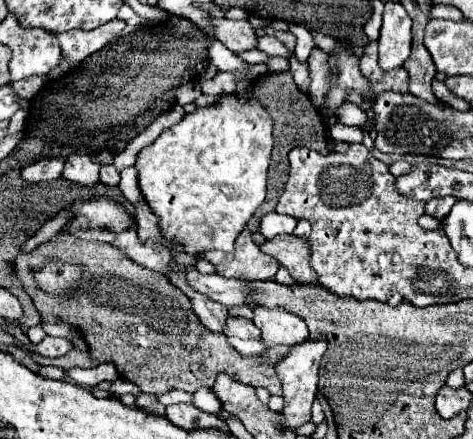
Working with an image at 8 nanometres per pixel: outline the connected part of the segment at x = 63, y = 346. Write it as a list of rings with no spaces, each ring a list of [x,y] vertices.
[[[45,336],[39,344],[27,344],[23,346],[29,352],[35,352],[39,356],[47,356],[47,358],[61,358],[65,354],[69,354],[73,350],[73,344],[65,338],[53,338],[53,336]]]

